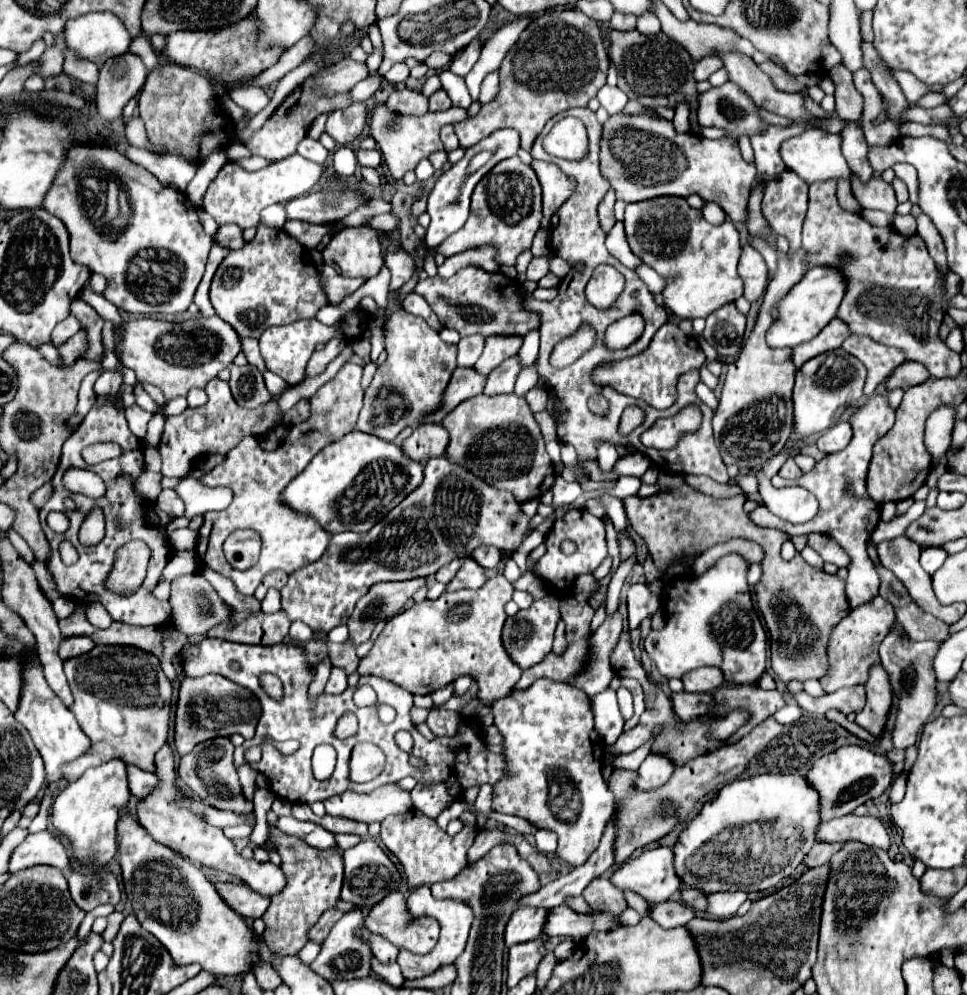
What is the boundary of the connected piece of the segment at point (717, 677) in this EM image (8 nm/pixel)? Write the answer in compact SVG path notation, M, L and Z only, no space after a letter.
M699 667L687 671L681 681L685 691L689 693L711 693L713 689L717 689L717 685L723 683L723 673L717 667Z

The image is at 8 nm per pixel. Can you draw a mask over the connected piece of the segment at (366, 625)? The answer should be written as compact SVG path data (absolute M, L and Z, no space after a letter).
M411 579L411 581L399 581L399 583L375 583L367 595L363 595L353 615L349 617L349 641L353 647L359 647L361 643L369 641L375 625L383 615L393 617L397 615L405 603L413 597L413 593L425 585L425 579Z

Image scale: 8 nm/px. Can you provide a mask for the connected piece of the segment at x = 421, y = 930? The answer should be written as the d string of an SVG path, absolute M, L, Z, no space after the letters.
M399 891L383 897L367 913L365 927L389 939L399 949L409 949L413 953L429 953L439 935L439 925L431 917L421 917L421 921L413 921L413 925L409 925L409 913L405 913L405 897Z

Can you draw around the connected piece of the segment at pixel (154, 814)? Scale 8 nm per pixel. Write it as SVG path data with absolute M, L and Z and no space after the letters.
M169 745L159 749L159 753L155 755L155 767L157 769L153 773L157 775L161 785L157 785L145 799L139 801L137 819L157 843L171 847L173 851L177 851L185 859L193 861L195 865L219 869L223 873L233 875L241 883L249 885L253 891L265 895L265 897L273 897L275 893L279 893L281 887L285 887L285 875L281 873L281 869L277 865L273 865L271 861L259 863L255 859L243 859L239 855L239 851L235 849L235 843L231 839L227 839L221 829L211 827L201 815L197 815L197 813L193 813L181 805L185 799L185 793L175 785L175 781L177 781L175 753Z

